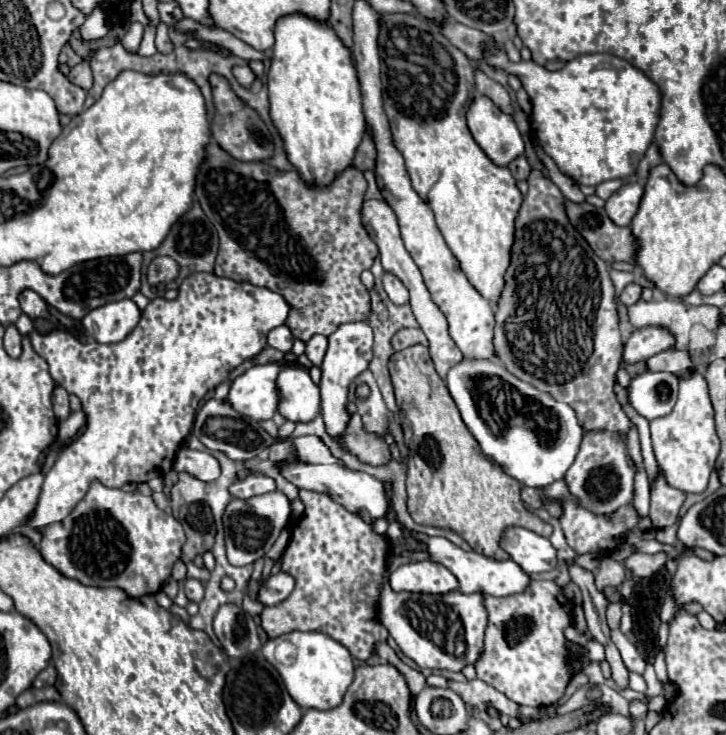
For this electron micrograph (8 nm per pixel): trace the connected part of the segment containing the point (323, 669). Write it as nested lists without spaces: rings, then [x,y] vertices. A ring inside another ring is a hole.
[[[289,632],[283,636],[277,636],[273,640],[267,640],[261,648],[263,656],[277,668],[277,672],[281,674],[287,692],[291,694],[291,698],[301,706],[301,708],[317,708],[317,710],[329,710],[341,704],[349,684],[353,682],[353,658],[349,654],[349,650],[345,646],[341,646],[341,642],[333,640],[327,634],[321,632]],[[281,640],[291,640],[297,646],[297,660],[291,666],[283,666],[275,660],[273,652],[275,646]]]

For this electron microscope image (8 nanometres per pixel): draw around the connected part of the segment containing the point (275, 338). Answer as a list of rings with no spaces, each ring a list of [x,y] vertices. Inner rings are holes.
[[[277,326],[267,334],[267,344],[281,352],[289,352],[293,348],[293,334],[287,326]]]

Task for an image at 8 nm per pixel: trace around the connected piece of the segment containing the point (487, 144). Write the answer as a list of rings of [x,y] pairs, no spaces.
[[[477,96],[471,102],[467,124],[479,148],[497,166],[507,166],[525,152],[525,142],[515,120],[503,114],[487,96]]]

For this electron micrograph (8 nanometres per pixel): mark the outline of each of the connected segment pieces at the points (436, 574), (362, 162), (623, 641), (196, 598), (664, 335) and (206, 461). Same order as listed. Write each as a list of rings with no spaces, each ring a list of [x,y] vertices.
[[[433,560],[407,562],[389,574],[389,584],[395,592],[423,592],[423,594],[447,594],[457,590],[457,578],[441,564]]]
[[[365,132],[357,152],[355,152],[355,160],[353,160],[353,166],[359,168],[361,172],[363,170],[373,170],[375,168],[375,146],[373,146],[373,138],[369,132]]]
[[[613,630],[613,632],[611,632],[611,640],[613,640],[615,646],[619,648],[625,666],[627,666],[631,672],[639,672],[639,675],[642,675],[647,666],[647,662],[633,642],[629,642],[625,634],[621,634],[621,630]]]
[[[185,578],[185,594],[193,602],[201,602],[203,598],[203,584],[195,578]]]
[[[653,326],[653,328],[641,328],[635,330],[629,340],[625,342],[623,360],[625,362],[641,362],[649,356],[673,348],[673,334],[665,330],[665,326]]]
[[[181,446],[181,448],[179,448],[173,468],[175,468],[177,472],[189,472],[189,474],[193,474],[195,478],[199,478],[199,480],[203,480],[203,482],[213,482],[213,480],[217,480],[219,474],[221,474],[217,458],[213,458],[213,456],[207,454],[207,452],[191,450],[191,448],[187,448],[187,446]]]

